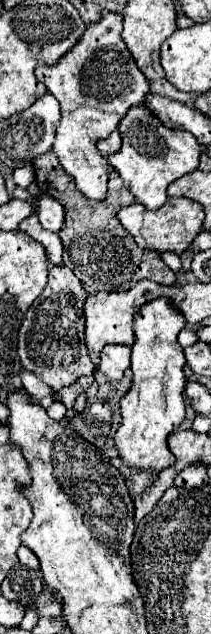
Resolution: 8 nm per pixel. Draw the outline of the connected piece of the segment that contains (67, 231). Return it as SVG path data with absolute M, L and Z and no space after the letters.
M46 152L38 156L34 162L36 170L36 182L42 194L56 198L64 210L66 210L66 220L64 228L60 230L60 238L64 244L64 266L68 266L76 276L92 290L106 290L106 292L122 292L130 290L138 280L148 278L152 282L170 286L176 280L176 274L160 260L156 250L144 250L140 248L132 234L124 230L120 220L116 218L116 212L122 206L128 206L136 198L124 190L122 178L116 170L110 172L108 180L108 194L102 202L94 202L86 198L76 186L74 178L66 174L66 170L60 166L58 156L54 152Z

